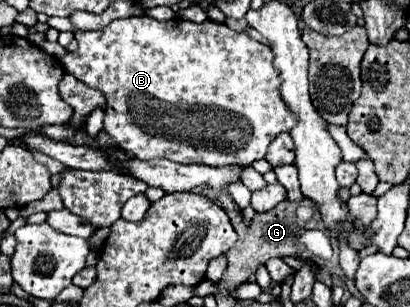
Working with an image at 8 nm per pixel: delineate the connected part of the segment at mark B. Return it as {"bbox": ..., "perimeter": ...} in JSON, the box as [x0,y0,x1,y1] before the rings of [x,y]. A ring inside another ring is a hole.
{"bbox":[47,16,297,168],"perimeter":[[[131,16],[113,20],[95,32],[75,30],[67,18],[49,18],[47,26],[73,32],[79,48],[63,56],[61,66],[107,96],[103,130],[121,150],[139,160],[167,158],[179,164],[205,164],[213,168],[251,166],[267,154],[277,134],[295,128],[297,118],[287,110],[279,94],[279,74],[271,66],[271,48],[225,24],[213,20],[195,24],[179,18],[159,22],[149,16]]]}

